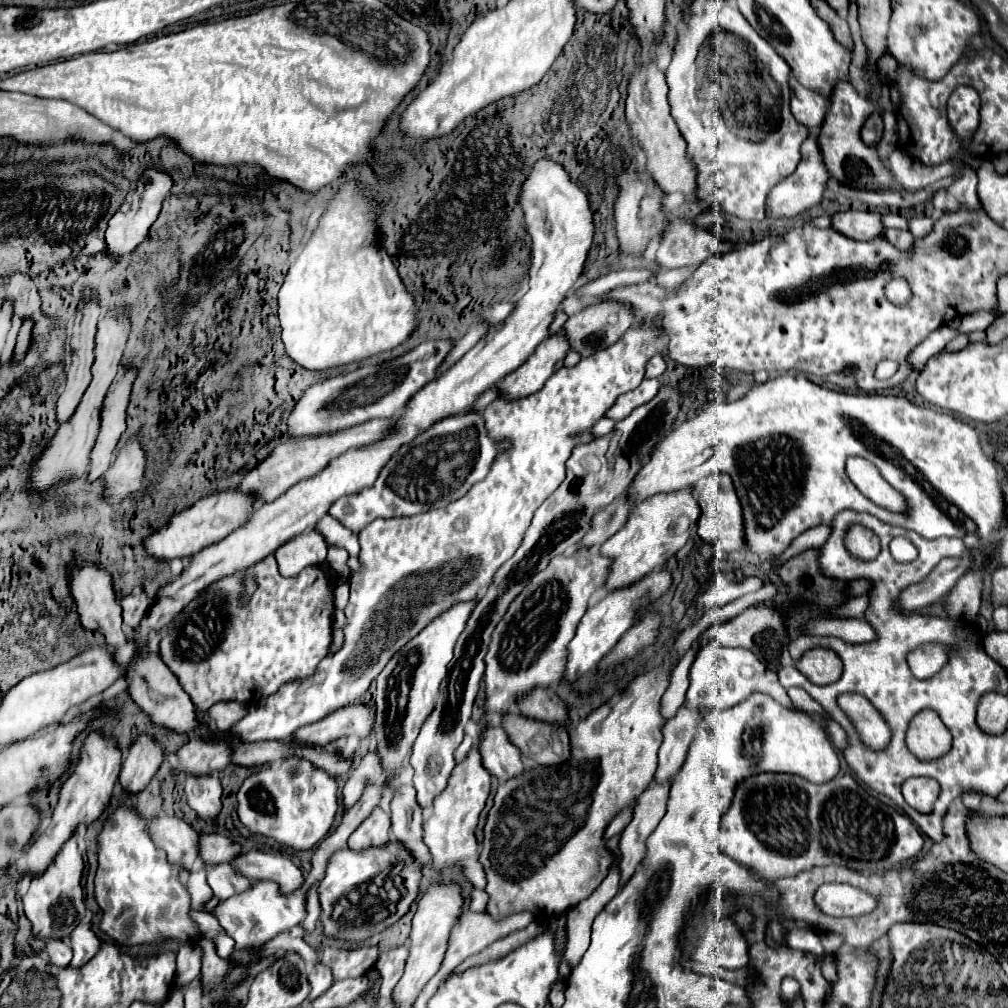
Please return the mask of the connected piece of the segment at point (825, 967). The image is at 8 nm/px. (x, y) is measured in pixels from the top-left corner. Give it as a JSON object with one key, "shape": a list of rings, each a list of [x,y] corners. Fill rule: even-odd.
{"shape":[[[826,953],[826,957],[822,959],[822,975],[824,975],[824,979],[834,987],[836,985],[836,981],[838,981],[838,973],[836,973],[836,955],[830,955],[830,953]]]}

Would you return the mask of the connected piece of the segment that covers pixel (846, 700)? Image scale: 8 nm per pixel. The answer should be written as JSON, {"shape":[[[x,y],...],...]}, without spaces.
{"shape":[[[844,693],[838,697],[838,705],[848,715],[860,741],[868,749],[884,751],[888,747],[892,731],[882,713],[864,695]]]}

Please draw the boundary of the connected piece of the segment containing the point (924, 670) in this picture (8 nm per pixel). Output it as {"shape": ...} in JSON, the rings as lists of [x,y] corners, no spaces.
{"shape":[[[922,645],[908,653],[908,667],[916,679],[934,677],[948,661],[946,647],[942,645]]]}

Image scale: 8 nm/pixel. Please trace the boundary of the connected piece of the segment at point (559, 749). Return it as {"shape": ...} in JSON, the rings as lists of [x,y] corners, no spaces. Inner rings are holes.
{"shape":[[[508,711],[502,719],[502,729],[520,749],[522,757],[536,765],[564,763],[570,755],[568,731],[562,723],[546,723]]]}

